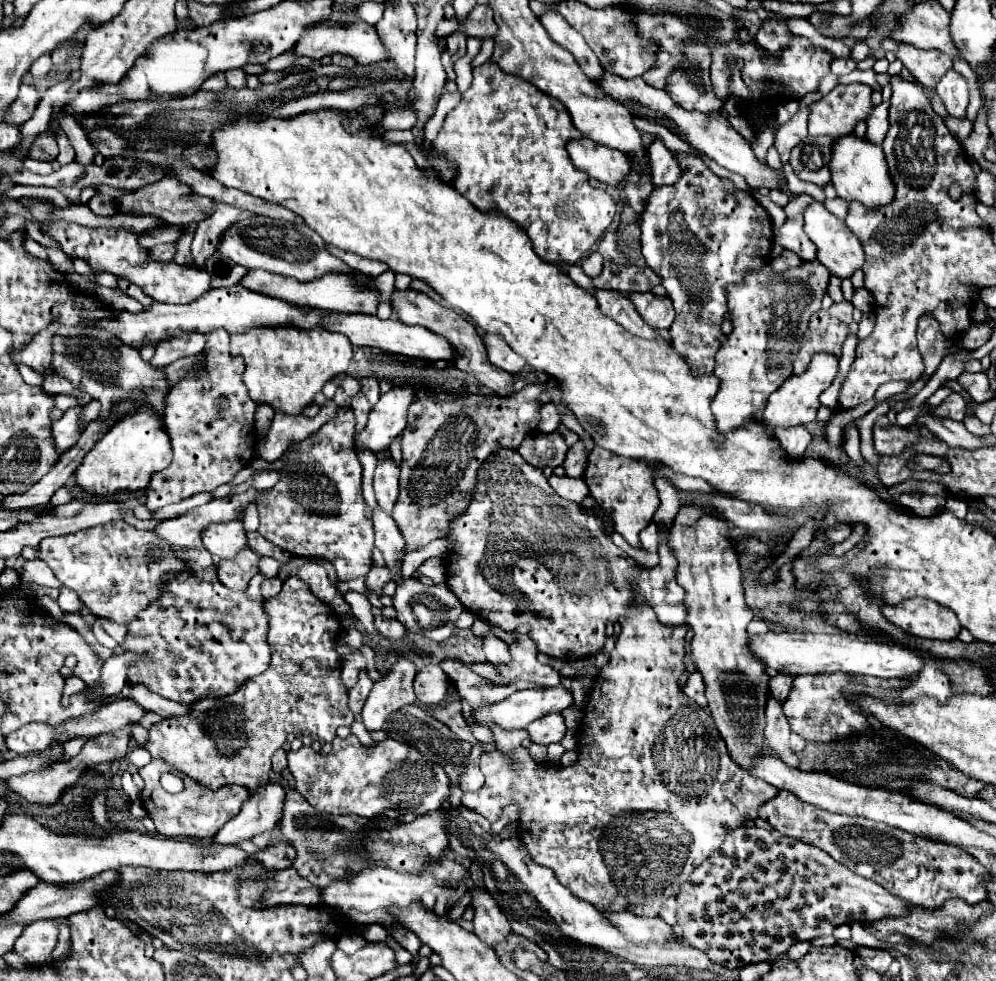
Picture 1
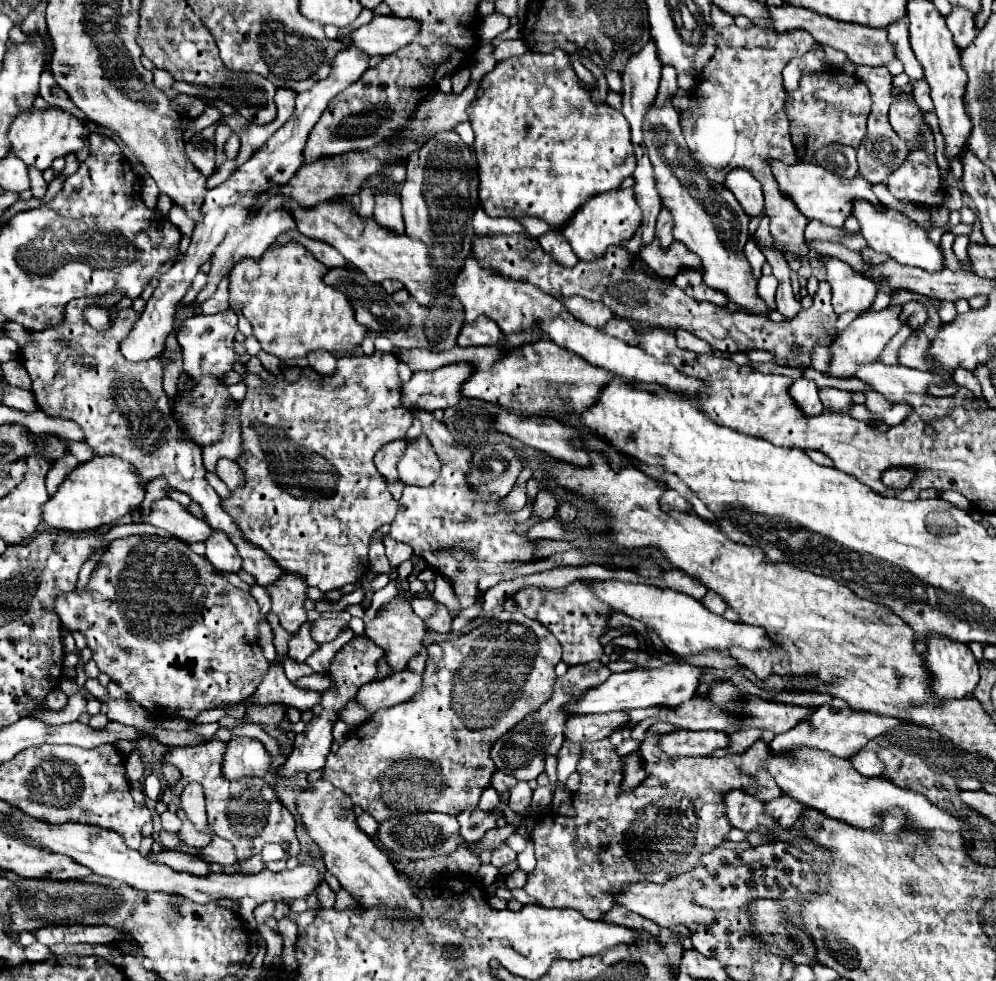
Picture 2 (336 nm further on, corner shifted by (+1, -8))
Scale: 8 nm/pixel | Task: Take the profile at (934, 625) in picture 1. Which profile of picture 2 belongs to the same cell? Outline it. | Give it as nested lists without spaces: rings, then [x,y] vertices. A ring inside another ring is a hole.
[[[931,631],[925,637],[925,647],[927,647],[927,665],[933,671],[933,691],[939,697],[961,699],[965,697],[965,693],[973,693],[979,681],[979,667],[977,667],[977,659],[973,657],[971,649],[965,643],[953,641],[945,635]]]

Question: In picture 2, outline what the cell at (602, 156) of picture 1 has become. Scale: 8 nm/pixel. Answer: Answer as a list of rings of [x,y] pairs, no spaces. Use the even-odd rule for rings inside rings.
[[[657,237],[639,249],[639,257],[651,267],[655,273],[661,273],[663,277],[675,277],[677,269],[681,265],[691,269],[701,269],[701,261],[697,261],[697,255],[691,253],[681,241],[673,241],[667,249],[663,249],[657,241]]]

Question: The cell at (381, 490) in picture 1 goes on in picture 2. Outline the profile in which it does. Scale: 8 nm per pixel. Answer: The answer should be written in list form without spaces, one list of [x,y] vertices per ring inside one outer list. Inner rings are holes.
[[[385,535],[385,539],[383,539],[383,545],[385,545],[387,557],[389,557],[389,561],[391,561],[391,567],[397,567],[399,563],[407,561],[407,559],[409,559],[409,555],[413,553],[413,551],[409,549],[409,545],[405,545],[405,543],[399,543],[399,541],[391,539],[389,535]]]

